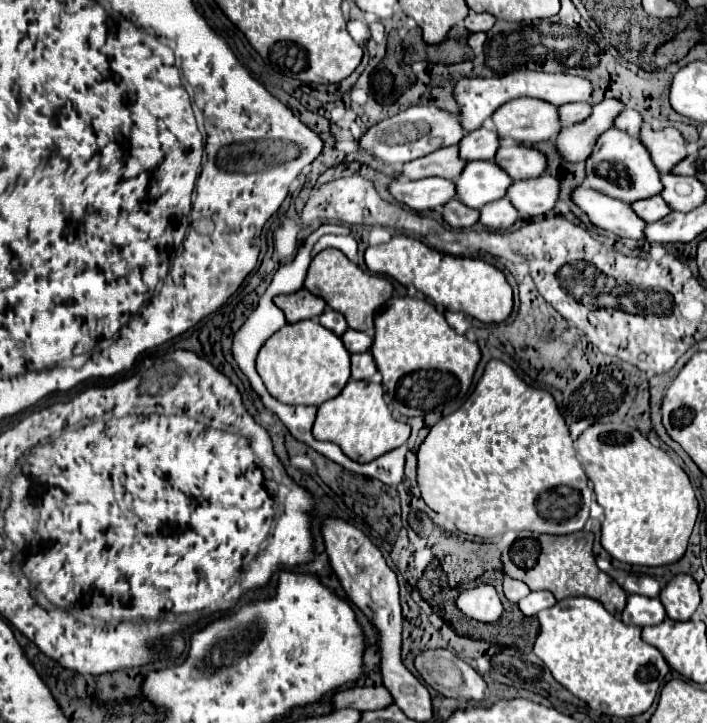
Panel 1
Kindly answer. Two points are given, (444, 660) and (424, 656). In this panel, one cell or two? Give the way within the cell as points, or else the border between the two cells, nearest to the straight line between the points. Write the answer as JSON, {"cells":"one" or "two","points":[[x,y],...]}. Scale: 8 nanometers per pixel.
{"cells":"one","points":[[434,659]]}

